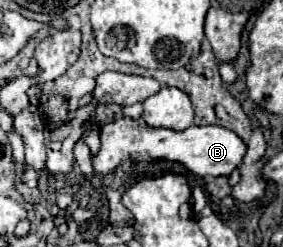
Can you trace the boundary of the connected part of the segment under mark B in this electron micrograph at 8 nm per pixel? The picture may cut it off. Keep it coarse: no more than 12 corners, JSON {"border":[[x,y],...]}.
{"border":[[121,118],[99,130],[99,174],[145,158],[229,176],[247,144],[223,126],[147,128]]}

